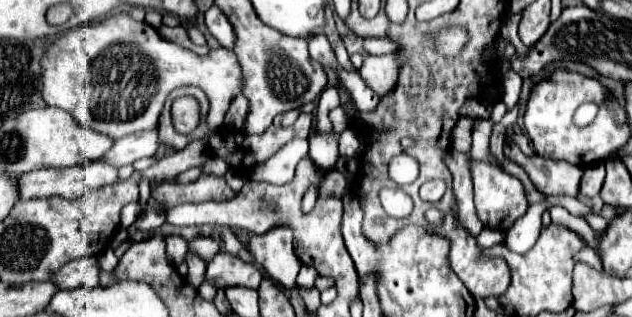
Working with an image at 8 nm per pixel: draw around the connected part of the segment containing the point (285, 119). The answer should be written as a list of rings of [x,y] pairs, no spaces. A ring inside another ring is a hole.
[[[295,109],[295,111],[287,111],[287,113],[277,115],[277,117],[273,119],[273,125],[277,125],[277,127],[289,127],[289,125],[293,125],[293,123],[295,123],[295,117],[299,115],[299,111],[301,111],[301,109]]]

